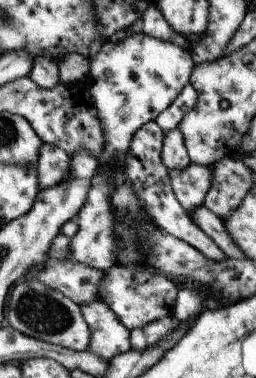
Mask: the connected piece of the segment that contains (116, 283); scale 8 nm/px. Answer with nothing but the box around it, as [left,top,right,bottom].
[98,263,177,331]

